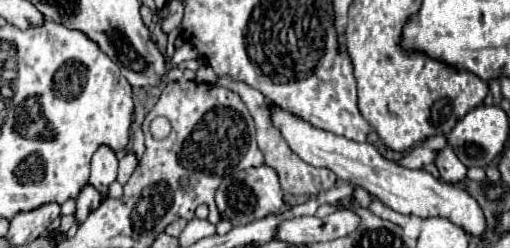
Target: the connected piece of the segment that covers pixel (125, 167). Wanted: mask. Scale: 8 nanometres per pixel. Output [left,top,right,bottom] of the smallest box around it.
[118,150,138,184]

